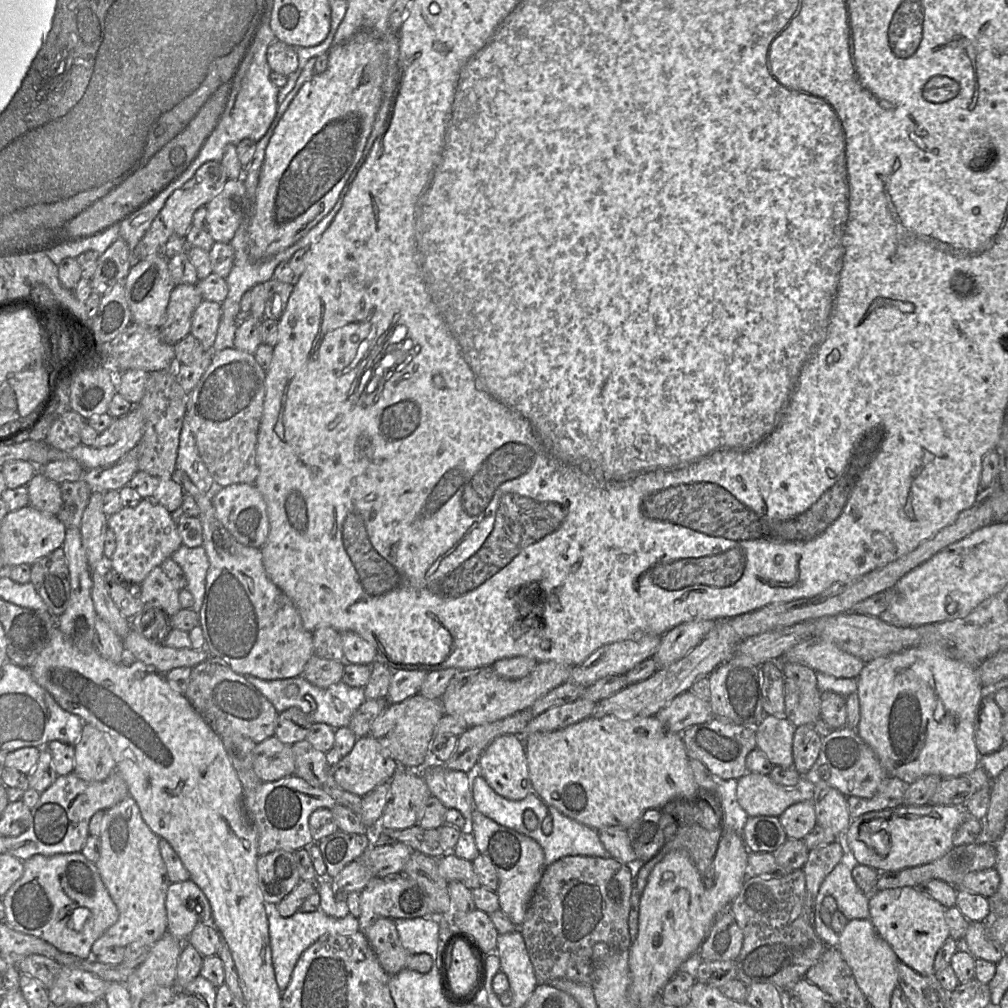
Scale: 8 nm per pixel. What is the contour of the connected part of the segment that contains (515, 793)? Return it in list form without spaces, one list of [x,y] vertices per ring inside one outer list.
[[[521,736],[496,737],[480,755],[477,772],[497,794],[509,800],[522,800],[533,792]]]

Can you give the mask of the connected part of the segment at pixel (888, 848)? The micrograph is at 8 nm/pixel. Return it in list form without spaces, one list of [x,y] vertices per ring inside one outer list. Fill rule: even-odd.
[[[965,805],[954,806],[899,806],[882,811],[874,811],[861,815],[851,821],[843,834],[842,841],[847,849],[847,857],[857,864],[867,865],[878,872],[896,872],[933,862],[947,854],[953,845],[953,836],[957,828],[967,818]],[[862,823],[871,825],[869,832],[877,838],[877,847],[869,846],[859,840]]]

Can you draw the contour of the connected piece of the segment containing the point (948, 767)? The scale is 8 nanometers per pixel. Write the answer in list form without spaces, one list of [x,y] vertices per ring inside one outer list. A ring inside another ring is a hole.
[[[912,647],[874,659],[858,676],[860,721],[856,732],[876,753],[888,777],[910,784],[928,775],[944,779],[968,774],[979,766],[974,731],[982,687],[977,666],[949,658],[939,647]]]

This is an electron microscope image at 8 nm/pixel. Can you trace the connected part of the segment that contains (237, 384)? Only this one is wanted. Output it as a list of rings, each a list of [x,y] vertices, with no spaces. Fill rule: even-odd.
[[[236,348],[213,352],[212,362],[187,394],[187,418],[199,455],[217,487],[254,484],[259,468],[256,448],[265,398],[266,372],[253,354]]]

